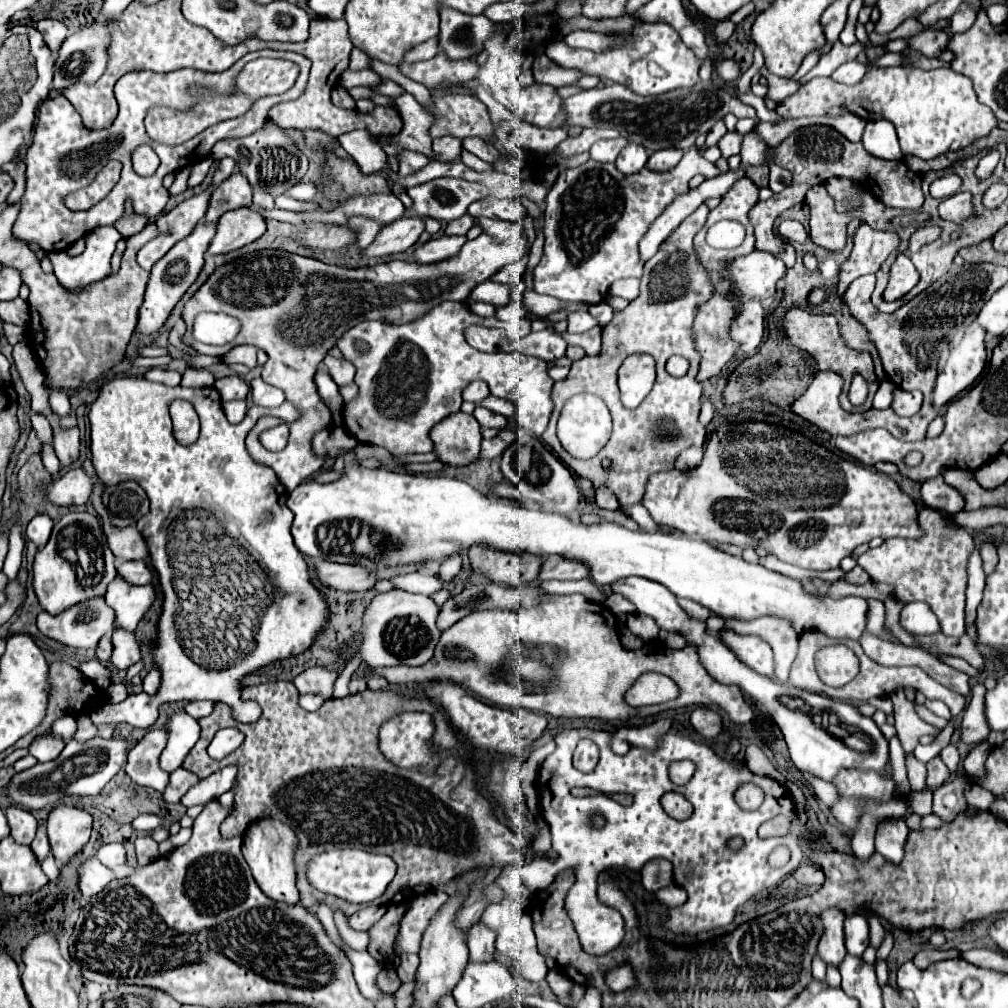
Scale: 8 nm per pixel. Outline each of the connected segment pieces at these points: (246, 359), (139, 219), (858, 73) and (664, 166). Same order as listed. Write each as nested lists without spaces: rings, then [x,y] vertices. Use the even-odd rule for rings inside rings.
[[[234,346],[232,350],[228,350],[222,360],[226,364],[234,364],[234,362],[240,362],[244,366],[248,366],[250,370],[254,370],[258,366],[256,362],[256,348],[254,346]]]
[[[126,208],[122,218],[114,222],[114,228],[122,234],[122,238],[130,238],[132,234],[140,232],[148,224],[148,218],[144,214],[136,214],[132,208]]]
[[[854,60],[854,62],[846,62],[846,64],[842,64],[840,68],[836,68],[834,74],[832,74],[832,78],[834,78],[836,82],[856,84],[856,82],[862,80],[864,72],[866,72],[866,64],[860,64],[860,62]]]
[[[678,148],[656,150],[656,152],[650,156],[650,160],[648,160],[646,166],[648,166],[650,170],[656,170],[656,172],[666,172],[666,170],[674,168],[682,156],[684,156],[684,152]]]

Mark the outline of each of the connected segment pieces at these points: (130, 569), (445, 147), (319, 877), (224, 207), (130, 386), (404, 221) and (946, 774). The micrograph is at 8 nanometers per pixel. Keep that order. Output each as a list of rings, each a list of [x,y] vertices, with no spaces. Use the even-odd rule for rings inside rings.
[[[130,560],[118,564],[118,574],[126,578],[130,584],[150,584],[152,582],[152,568],[146,560]]]
[[[442,136],[442,138],[434,138],[432,144],[434,156],[430,160],[438,160],[438,162],[452,162],[460,158],[462,152],[462,140],[454,138],[454,136]]]
[[[346,848],[346,850],[330,850],[316,854],[308,862],[306,874],[308,874],[308,882],[316,890],[342,898],[346,902],[362,904],[362,902],[372,902],[384,894],[386,886],[392,882],[396,874],[396,864],[390,856],[384,854],[370,854],[370,852]]]
[[[234,172],[228,180],[212,190],[210,206],[206,212],[208,222],[216,222],[224,212],[244,208],[252,204],[252,186],[240,172]]]
[[[116,378],[108,382],[90,408],[92,426],[92,464],[98,478],[106,484],[134,480],[150,498],[150,512],[136,524],[148,542],[150,562],[160,578],[164,610],[158,622],[158,642],[154,658],[162,670],[158,694],[132,694],[120,704],[102,704],[90,712],[96,726],[128,722],[148,730],[158,718],[158,706],[172,700],[212,700],[238,706],[240,678],[280,658],[290,658],[312,646],[326,624],[328,604],[310,584],[308,566],[294,546],[290,524],[292,512],[286,506],[288,492],[280,486],[272,468],[256,464],[244,446],[244,438],[263,416],[278,416],[284,422],[296,421],[299,413],[284,402],[280,408],[252,406],[244,422],[230,424],[222,412],[220,396],[214,388],[166,388],[144,378]],[[172,400],[188,400],[200,414],[200,438],[192,446],[180,446],[172,436],[168,406]],[[272,512],[272,520],[262,516]]]
[[[402,216],[400,220],[384,226],[380,234],[374,238],[374,242],[368,248],[362,248],[360,254],[364,258],[384,258],[404,252],[416,244],[422,232],[424,232],[424,222],[420,218]]]
[[[940,756],[932,758],[932,760],[926,764],[926,768],[928,768],[928,778],[926,778],[928,788],[936,790],[938,786],[942,786],[944,782],[948,782],[948,780],[950,780],[950,770],[946,768],[946,764],[942,762],[942,758],[940,758]]]

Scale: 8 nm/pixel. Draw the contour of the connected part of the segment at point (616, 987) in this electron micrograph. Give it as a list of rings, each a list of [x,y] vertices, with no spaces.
[[[622,964],[620,968],[610,970],[610,974],[606,974],[606,986],[610,986],[610,990],[614,992],[622,992],[622,990],[630,990],[634,988],[634,970],[630,970],[630,966]]]

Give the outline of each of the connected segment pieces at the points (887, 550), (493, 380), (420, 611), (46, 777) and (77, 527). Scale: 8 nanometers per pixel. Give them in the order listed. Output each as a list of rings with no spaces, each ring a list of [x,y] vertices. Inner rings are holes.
[[[924,508],[918,514],[918,522],[924,530],[920,540],[890,538],[874,550],[866,550],[856,558],[874,582],[886,582],[896,586],[898,598],[904,602],[922,600],[938,616],[942,632],[946,636],[964,634],[964,602],[966,602],[966,562],[976,548],[974,538],[964,528],[950,528],[946,518],[932,510]]]
[[[442,302],[436,308],[432,308],[426,316],[422,316],[410,324],[388,324],[388,322],[368,320],[368,322],[360,322],[358,326],[354,326],[346,334],[342,334],[342,338],[336,342],[336,346],[340,348],[342,356],[356,366],[354,382],[358,386],[358,396],[354,400],[346,402],[342,408],[346,432],[350,432],[350,436],[356,438],[358,442],[386,448],[390,454],[432,452],[432,440],[428,436],[432,426],[460,410],[462,390],[470,382],[484,380],[490,386],[492,396],[514,402],[514,406],[516,406],[514,420],[518,428],[523,428],[536,436],[542,436],[548,426],[552,408],[554,408],[552,398],[550,398],[554,380],[548,374],[548,363],[542,362],[540,358],[520,354],[520,352],[486,354],[486,352],[472,348],[464,340],[464,328],[468,328],[472,324],[486,326],[486,318],[474,314],[464,302]],[[356,340],[366,340],[370,344],[370,350],[366,354],[356,352],[356,348],[354,348]]]
[[[388,590],[384,594],[376,594],[368,608],[364,610],[364,632],[362,632],[362,644],[354,658],[348,662],[344,672],[340,674],[334,684],[332,698],[343,698],[350,694],[348,684],[354,670],[362,662],[368,662],[368,666],[420,666],[422,662],[428,662],[434,654],[434,648],[440,638],[440,630],[436,628],[438,618],[438,606],[424,594],[410,594],[404,590]]]
[[[96,736],[88,742],[70,740],[56,760],[36,764],[24,772],[14,774],[6,788],[6,794],[14,804],[24,806],[30,812],[52,808],[54,804],[60,802],[62,796],[96,796],[106,786],[106,782],[114,778],[118,770],[126,764],[126,752],[128,742],[120,738],[104,740]],[[66,760],[68,760],[68,772],[66,772]]]
[[[88,512],[64,514],[60,522],[54,524],[48,544],[38,550],[34,560],[34,592],[42,610],[50,614],[60,614],[92,596],[104,596],[114,576],[114,554],[108,548],[102,522]]]

